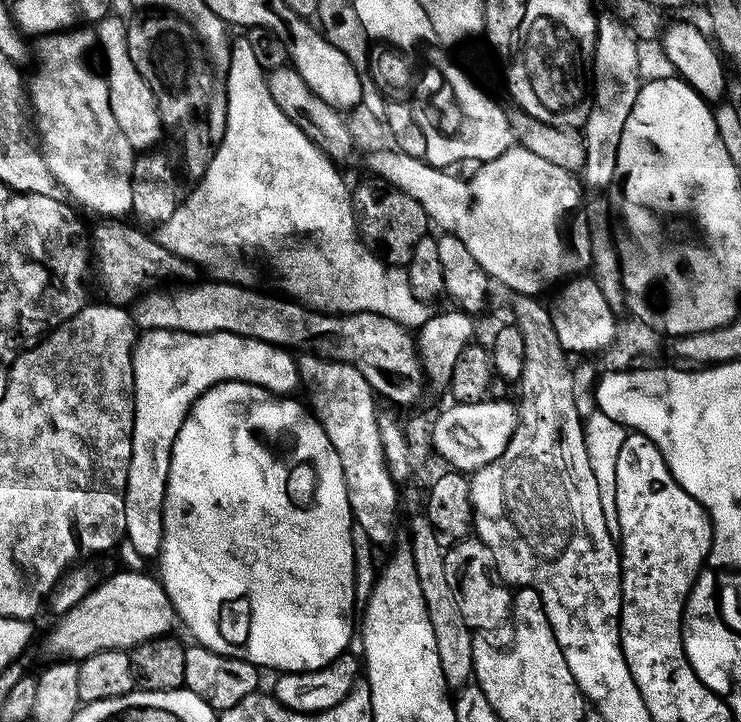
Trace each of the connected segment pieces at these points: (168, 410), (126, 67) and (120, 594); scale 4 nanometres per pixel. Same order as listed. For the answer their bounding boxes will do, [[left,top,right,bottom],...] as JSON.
[[124,328,300,558],[94,14,162,150],[48,570,178,662]]

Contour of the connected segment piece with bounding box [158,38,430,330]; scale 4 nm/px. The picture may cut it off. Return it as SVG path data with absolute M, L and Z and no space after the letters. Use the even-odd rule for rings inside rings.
M240 38L233 43L232 53L230 54L230 66L228 75L223 77L222 91L228 97L228 109L226 110L226 128L224 137L215 145L212 160L208 163L208 168L202 177L204 185L200 188L200 201L196 208L184 203L174 210L174 214L159 229L158 239L166 250L178 254L182 259L190 261L201 269L209 268L213 272L213 277L219 278L224 282L233 284L243 284L245 286L255 285L256 275L260 268L268 264L268 268L280 279L280 284L285 288L289 297L303 302L316 310L323 310L328 314L349 314L351 312L373 312L379 316L390 318L394 322L403 325L409 330L419 329L420 325L427 322L430 309L429 305L423 300L418 300L416 295L410 290L408 277L403 271L390 270L389 265L385 264L375 252L369 250L364 241L360 239L355 224L355 216L352 213L352 197L349 185L344 185L344 180L336 170L337 165L329 160L312 140L306 138L282 110L278 110L278 102L270 98L270 90L266 83L266 73L262 66L258 66L258 61L254 58L254 53L250 50L250 42L247 38Z

